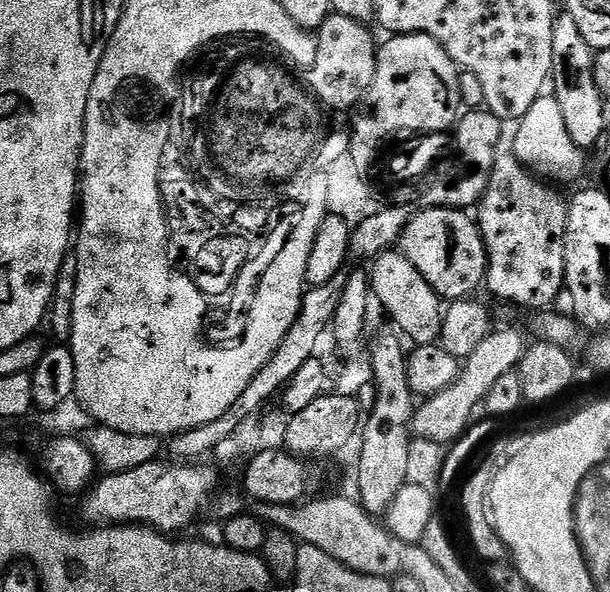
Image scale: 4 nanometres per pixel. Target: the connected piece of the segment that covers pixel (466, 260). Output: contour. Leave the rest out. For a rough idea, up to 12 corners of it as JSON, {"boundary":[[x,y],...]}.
{"boundary":[[420,209],[399,248],[449,302],[488,276],[463,209]]}

